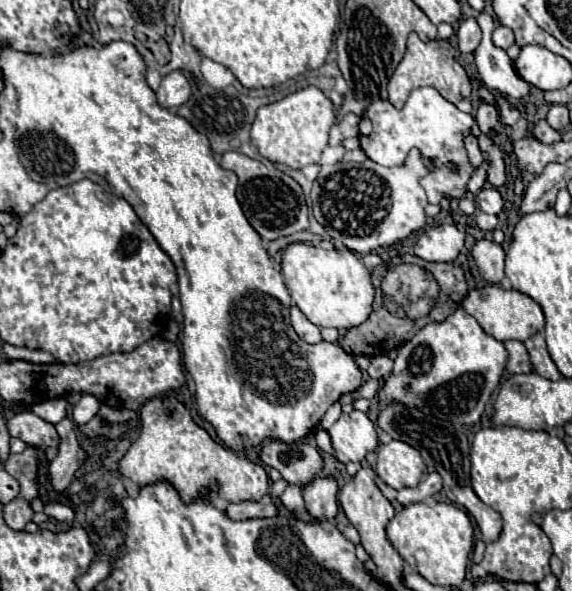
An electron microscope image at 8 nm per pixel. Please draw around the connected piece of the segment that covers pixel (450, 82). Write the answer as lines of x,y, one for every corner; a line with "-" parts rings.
416,32
410,34
408,38
408,48
406,54
402,58
402,62
398,64
398,68
394,70
390,84
388,84
388,94
390,94
390,102
396,108
402,108
408,94
414,88
420,86
432,86
436,90
440,90
440,94
444,94
444,98
448,98
448,102
458,104
464,98
470,98
472,86
470,86
470,78
466,74
466,70
456,62
454,58
454,48
446,42
446,40
432,40
432,42
422,42
418,38

